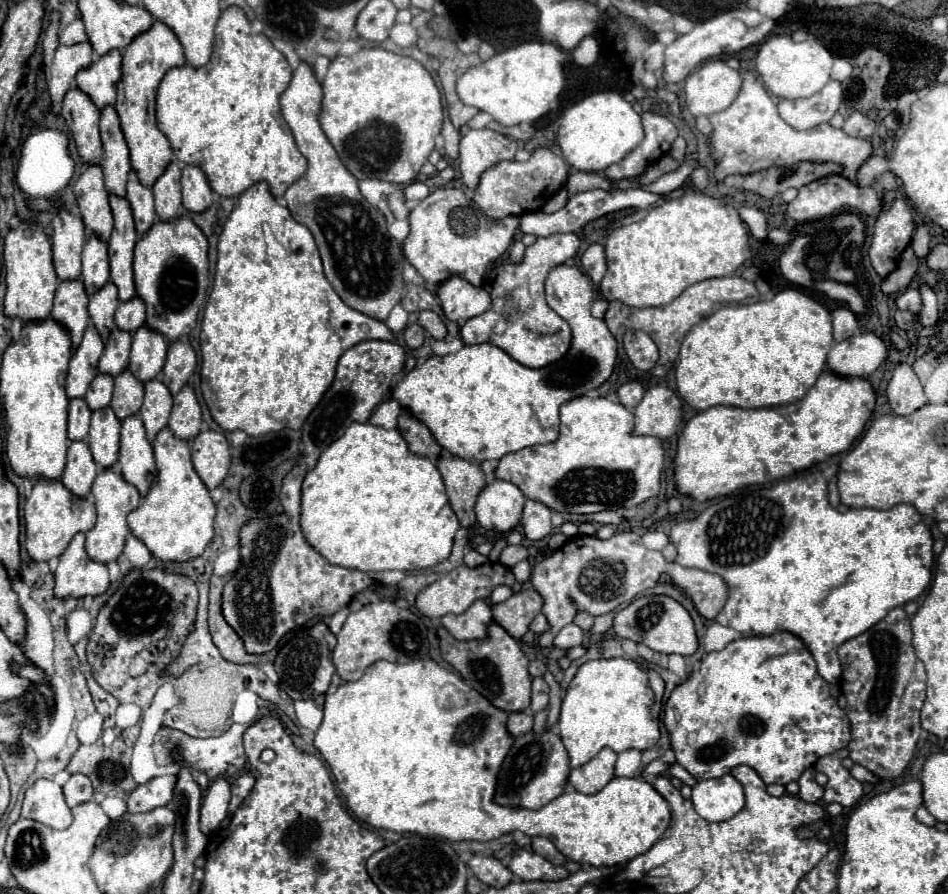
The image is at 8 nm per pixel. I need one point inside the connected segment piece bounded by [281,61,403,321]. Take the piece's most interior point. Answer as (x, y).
(361, 260)

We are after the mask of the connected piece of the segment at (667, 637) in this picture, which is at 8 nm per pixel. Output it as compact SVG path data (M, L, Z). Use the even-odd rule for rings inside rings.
M647 595L639 597L629 603L625 609L615 613L613 631L621 639L631 639L635 643L643 643L657 653L679 653L679 655L693 655L697 651L697 637L693 619L687 609L667 595Z

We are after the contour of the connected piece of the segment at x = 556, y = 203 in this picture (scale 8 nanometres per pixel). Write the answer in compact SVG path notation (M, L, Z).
M559 189L559 191L543 205L543 211L545 211L545 213L555 213L555 211L559 211L565 203L567 203L567 191L565 191L565 189Z

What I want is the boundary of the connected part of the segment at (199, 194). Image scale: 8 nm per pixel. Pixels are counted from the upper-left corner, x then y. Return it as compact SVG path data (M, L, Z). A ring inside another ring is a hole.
M187 165L181 175L181 185L183 185L185 209L199 213L199 211L205 211L213 203L213 191L201 167Z

